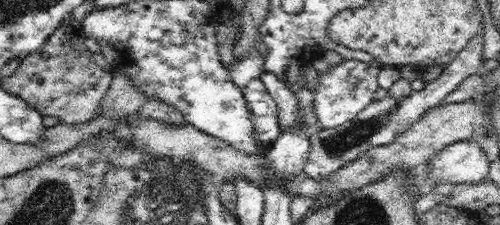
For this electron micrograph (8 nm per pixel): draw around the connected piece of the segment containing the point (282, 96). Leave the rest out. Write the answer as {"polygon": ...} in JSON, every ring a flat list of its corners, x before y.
{"polygon":[[265,70,259,78,261,78,263,85,275,100,280,129,297,127,303,120,303,113,294,90,287,88,285,83,279,80,278,75,275,73]]}

